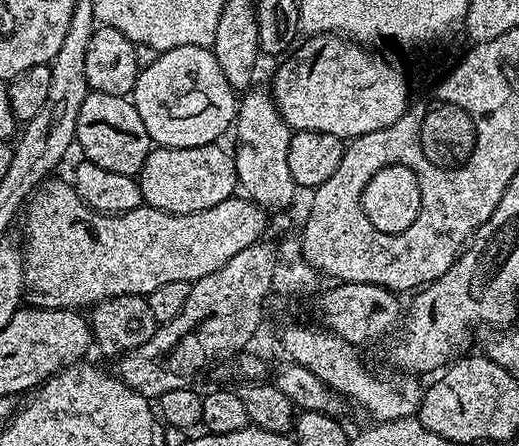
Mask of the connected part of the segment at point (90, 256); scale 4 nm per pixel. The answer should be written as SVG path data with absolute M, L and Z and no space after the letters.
M53 177L42 183L33 192L27 203L29 216L25 219L25 247L23 243L23 258L25 260L25 290L23 295L32 306L38 309L89 309L96 303L124 295L148 297L155 289L159 289L159 285L167 285L170 281L183 281L191 285L196 279L207 277L207 273L215 273L215 269L223 269L223 265L227 265L227 261L231 261L231 257L235 257L235 253L247 249L247 245L258 242L264 236L261 234L264 233L265 227L267 231L266 212L258 203L254 203L248 197L234 197L227 201L219 201L219 205L211 205L211 209L203 209L199 213L187 213L186 215L173 215L170 211L160 211L148 205L136 207L122 215L102 215L100 211L91 209L81 200L72 182L65 180L64 183L63 180L57 178Z

